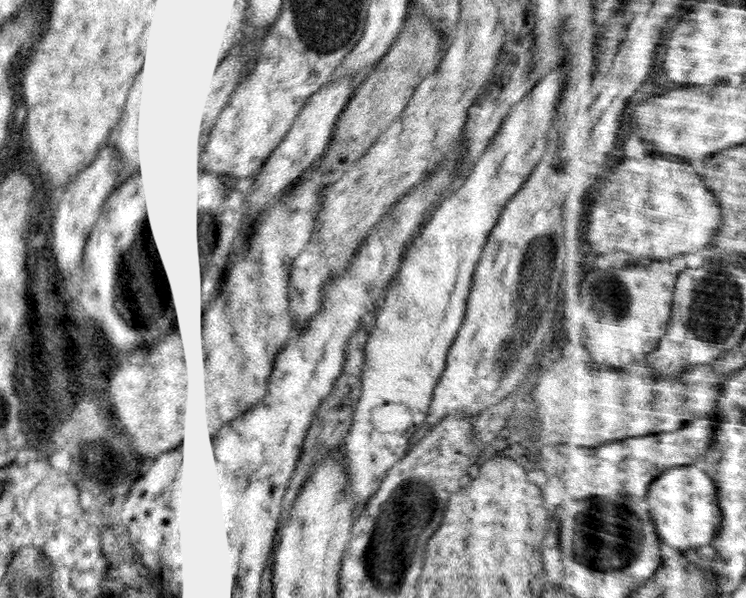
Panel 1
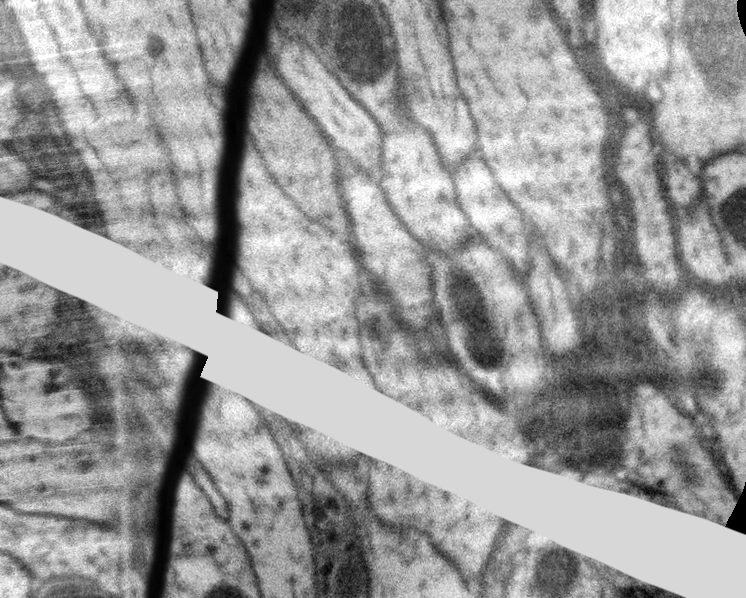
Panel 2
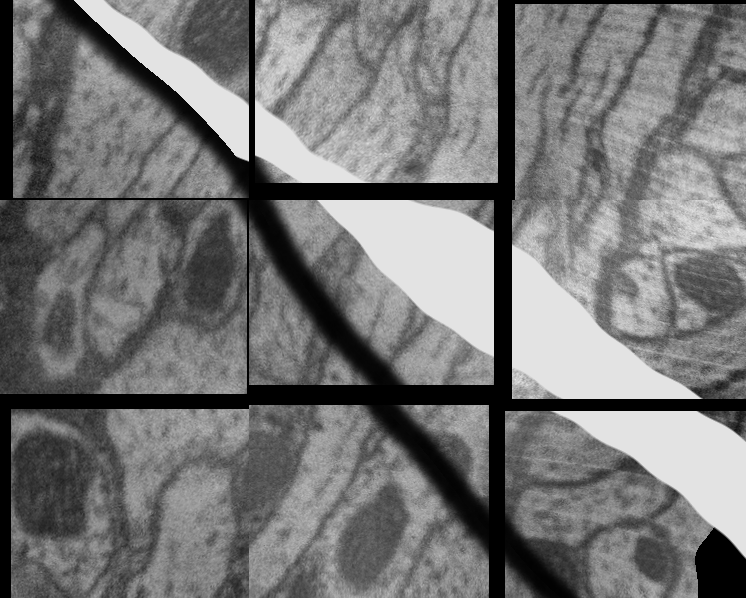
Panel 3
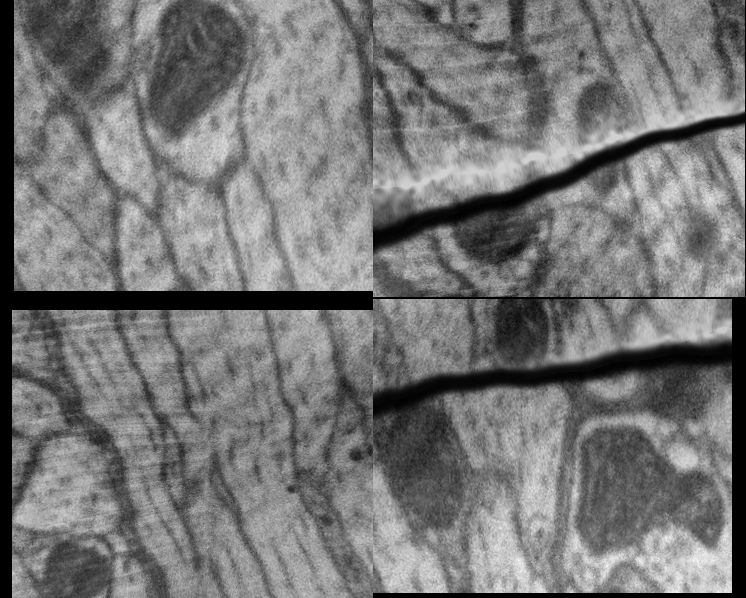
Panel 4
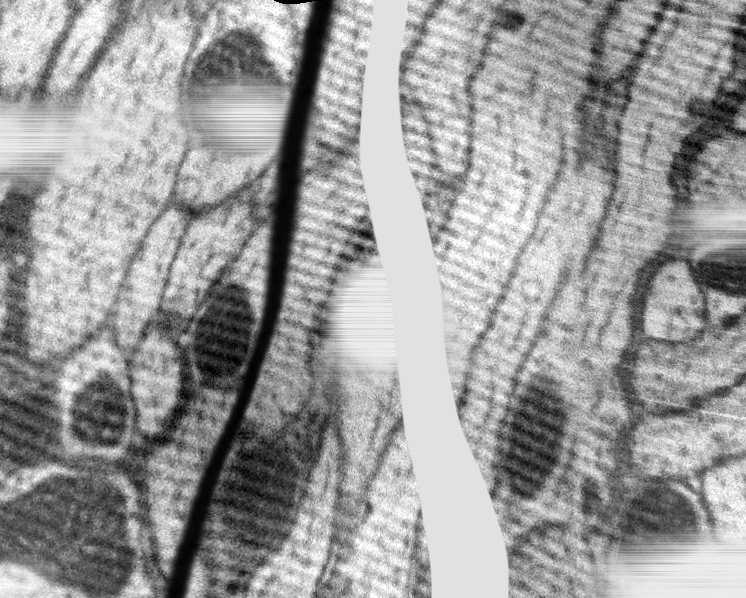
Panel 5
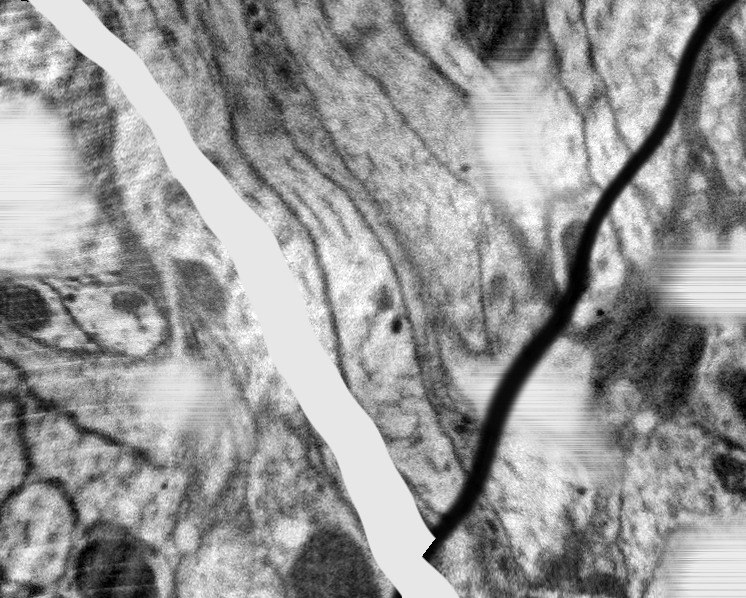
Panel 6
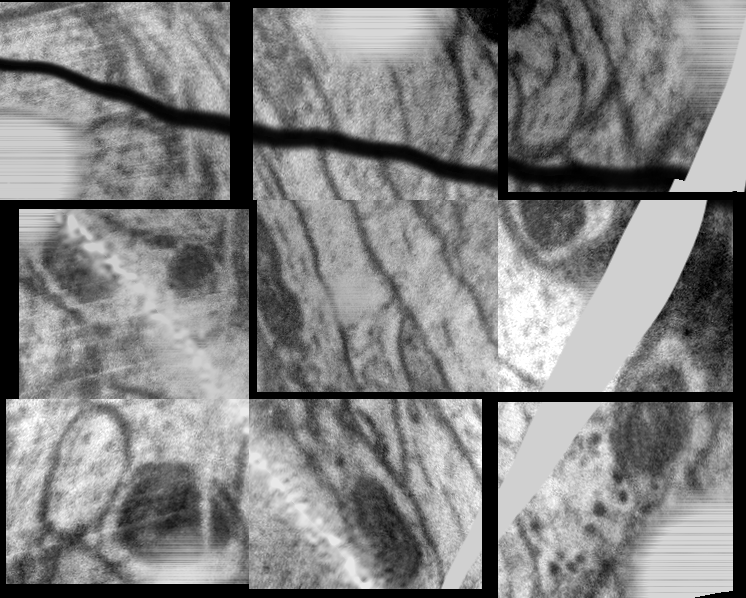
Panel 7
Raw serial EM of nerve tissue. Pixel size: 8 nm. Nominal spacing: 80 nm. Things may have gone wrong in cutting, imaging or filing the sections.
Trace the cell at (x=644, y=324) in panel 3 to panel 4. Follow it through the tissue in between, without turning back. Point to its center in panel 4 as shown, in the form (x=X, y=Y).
(x=479, y=8)

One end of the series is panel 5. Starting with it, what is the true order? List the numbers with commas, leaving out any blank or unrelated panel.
5, 4, 3, 2, 6, 1, 7

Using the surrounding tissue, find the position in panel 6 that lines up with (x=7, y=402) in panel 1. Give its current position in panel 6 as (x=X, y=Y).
(x=706, y=366)

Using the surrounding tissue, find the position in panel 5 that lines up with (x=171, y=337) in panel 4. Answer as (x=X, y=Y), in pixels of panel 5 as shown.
(x=607, y=17)

